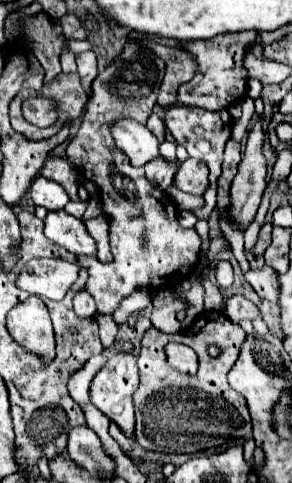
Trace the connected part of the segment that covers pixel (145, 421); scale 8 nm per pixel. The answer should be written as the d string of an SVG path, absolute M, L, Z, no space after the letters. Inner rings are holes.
M221 311L201 313L189 329L175 335L161 333L159 329L145 331L137 359L139 389L133 393L137 419L135 439L143 449L193 455L251 435L251 419L245 399L227 383L227 373L235 363L235 357L239 357L239 345L243 343L243 337L245 331L227 321ZM169 341L185 343L197 353L199 371L195 375L183 375L167 363L165 345ZM207 343L217 343L223 349L221 357L211 359L205 351Z

